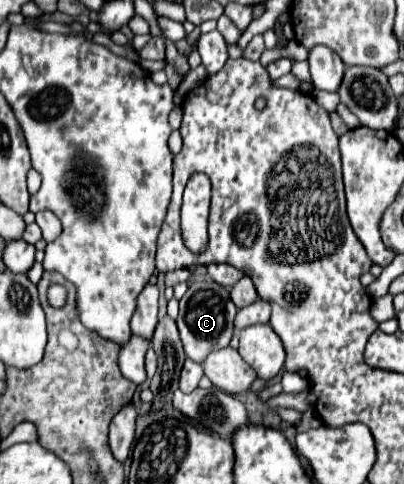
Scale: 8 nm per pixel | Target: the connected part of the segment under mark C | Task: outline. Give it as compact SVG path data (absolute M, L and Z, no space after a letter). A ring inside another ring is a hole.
M213 279L189 283L187 293L179 301L179 317L177 317L177 327L179 327L187 357L197 363L203 363L211 351L227 347L235 331L233 327L235 313L237 313L237 307L233 305L229 291L223 285L217 285Z

